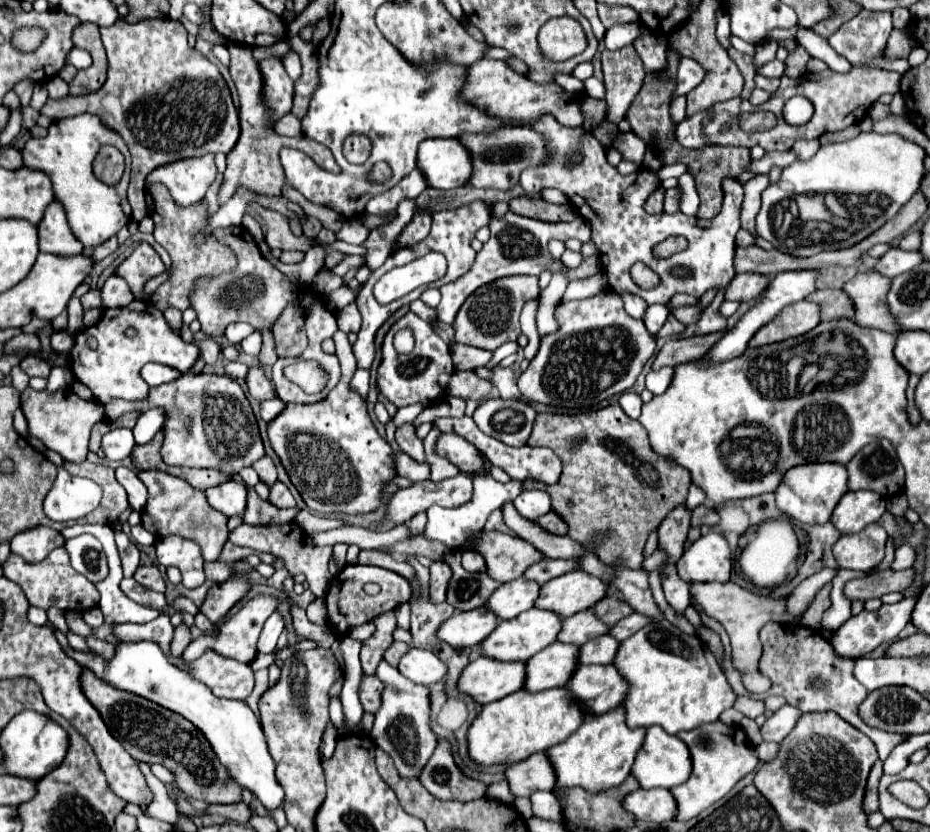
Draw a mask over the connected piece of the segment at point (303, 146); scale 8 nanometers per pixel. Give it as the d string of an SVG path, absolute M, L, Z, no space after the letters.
M228 43L228 51L232 57L230 63L230 75L234 79L238 97L240 97L240 139L236 143L236 147L228 153L228 169L224 171L224 183L218 191L218 201L220 205L226 205L238 187L246 187L258 195L270 195L268 191L272 191L274 195L282 189L282 167L280 167L280 159L278 159L278 151L283 147L293 147L300 149L322 169L330 171L330 173L340 173L338 163L334 161L334 155L328 147L300 135L300 137L280 137L274 133L274 129L270 127L270 121L266 121L266 107L262 105L262 71L258 61L252 55L252 47L246 45L230 45Z

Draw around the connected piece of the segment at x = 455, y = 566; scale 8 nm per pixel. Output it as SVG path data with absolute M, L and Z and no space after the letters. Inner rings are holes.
M452 549L444 555L444 561L452 569L452 579L448 583L446 601L454 605L456 611L470 611L480 607L498 587L500 583L490 579L486 573L470 573L460 563L460 551Z

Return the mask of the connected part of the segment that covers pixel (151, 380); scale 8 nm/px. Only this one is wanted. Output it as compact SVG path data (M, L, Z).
M146 363L142 367L142 379L148 385L152 385L152 387L162 385L162 383L168 383L168 381L174 381L178 377L180 377L180 373L176 369L166 367L166 365L160 365L160 363Z

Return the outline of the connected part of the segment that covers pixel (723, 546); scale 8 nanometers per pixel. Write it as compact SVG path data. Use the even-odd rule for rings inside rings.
M710 531L692 543L676 563L682 581L726 583L732 571L732 553L722 533Z

